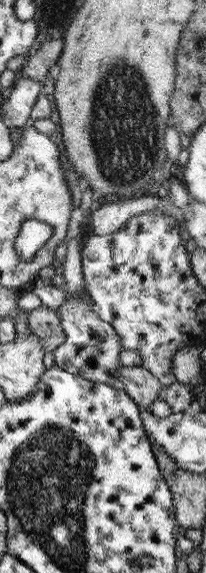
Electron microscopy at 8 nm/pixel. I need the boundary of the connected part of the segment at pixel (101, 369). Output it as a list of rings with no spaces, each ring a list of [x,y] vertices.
[[[82,233],[75,239],[67,239],[67,256],[63,263],[65,285],[60,289],[65,292],[67,302],[58,309],[58,316],[66,340],[60,348],[53,352],[55,367],[67,370],[72,374],[84,375],[89,381],[103,382],[114,387],[121,387],[120,373],[122,364],[119,361],[121,355],[121,340],[119,334],[111,324],[103,321],[95,312],[94,302],[87,293],[85,278],[82,268],[82,240],[87,233]]]

